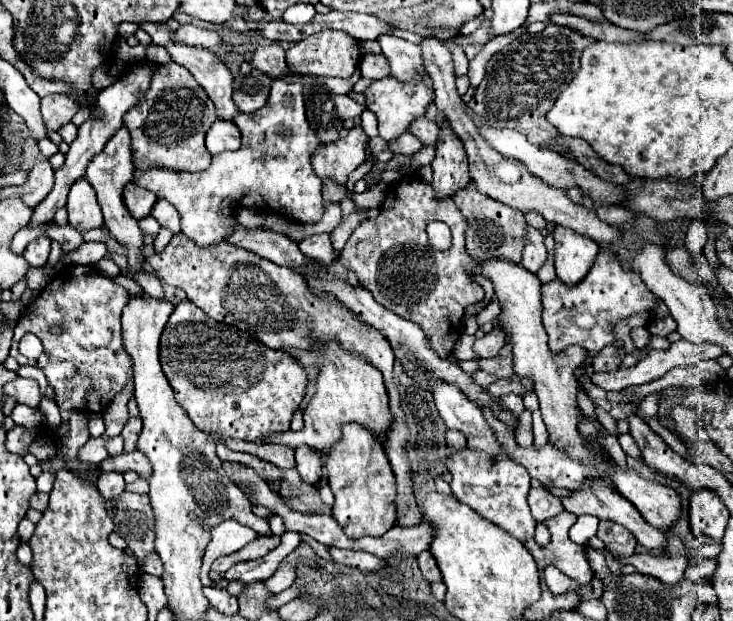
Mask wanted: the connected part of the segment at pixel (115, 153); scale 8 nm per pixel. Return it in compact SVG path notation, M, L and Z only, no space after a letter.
M122 126L104 146L104 150L90 162L88 170L86 170L86 180L94 186L96 196L98 196L98 204L104 212L104 226L110 230L110 234L128 248L128 264L130 268L136 270L144 270L142 264L138 262L140 256L140 248L142 248L142 232L138 228L138 220L134 220L128 210L124 208L124 200L122 200L122 190L124 186L132 180L132 172L134 172L134 162L132 162L132 148L130 148L130 132Z

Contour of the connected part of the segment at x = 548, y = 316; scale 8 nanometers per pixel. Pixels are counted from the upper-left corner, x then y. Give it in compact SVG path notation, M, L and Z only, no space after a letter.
M604 246L586 278L576 286L566 286L562 280L552 280L542 286L542 324L548 334L548 348L556 354L572 344L582 346L590 354L598 354L604 346L614 344L614 324L624 318L648 312L654 314L658 298L648 292L636 272L626 270L612 248Z

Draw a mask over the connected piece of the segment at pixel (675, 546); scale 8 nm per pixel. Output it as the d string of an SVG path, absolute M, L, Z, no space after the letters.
M668 530L668 548L662 554L632 554L626 558L614 556L620 564L632 564L636 568L636 572L646 574L646 576L654 576L666 584L676 584L684 578L682 568L688 566L688 558L680 552L684 550L684 544L678 540L678 536L674 536L672 530Z

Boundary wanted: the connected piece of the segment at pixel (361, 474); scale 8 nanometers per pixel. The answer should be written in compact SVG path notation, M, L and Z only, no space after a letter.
M358 424L342 428L342 440L326 456L328 484L334 492L332 516L342 526L348 538L358 540L364 536L380 538L396 522L396 480L386 458L384 446Z

